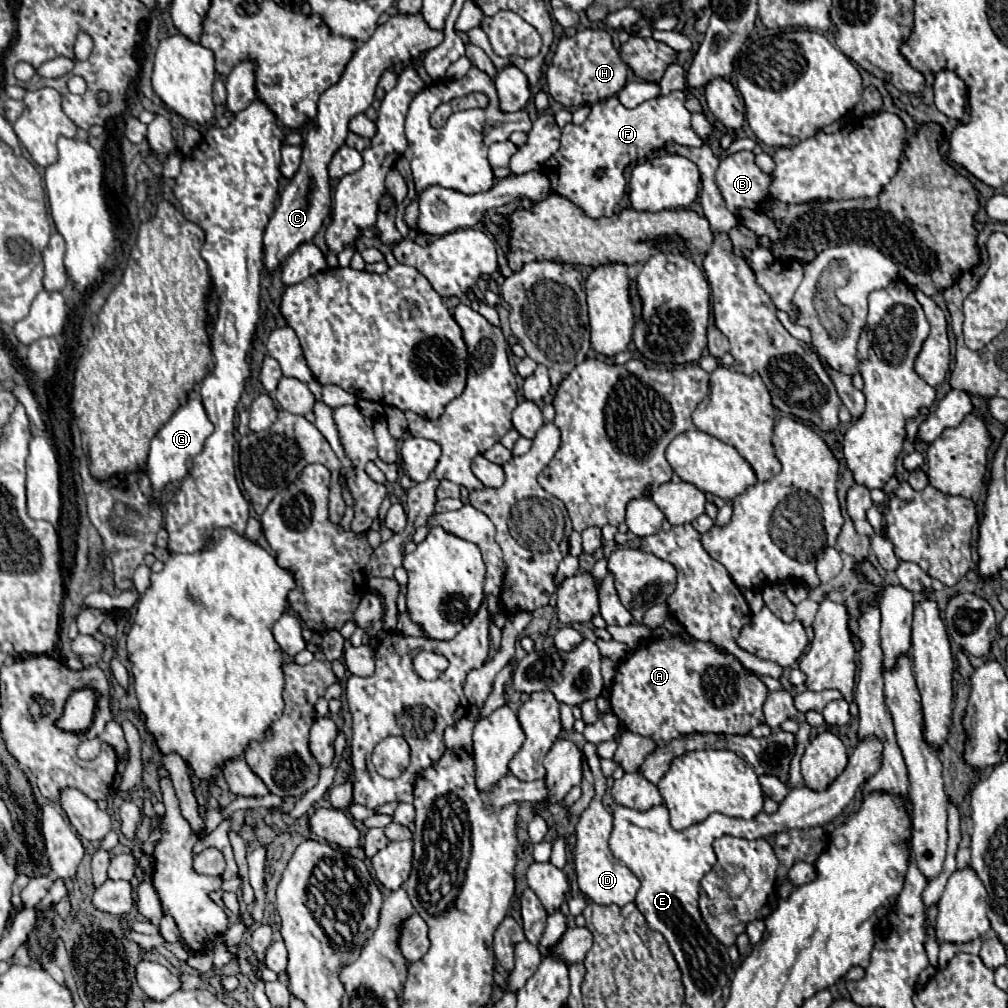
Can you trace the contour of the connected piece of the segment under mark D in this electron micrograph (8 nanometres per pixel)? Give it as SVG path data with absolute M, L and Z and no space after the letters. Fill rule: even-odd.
M585 742L583 752L587 756L587 764L595 776L595 798L591 800L589 808L581 814L581 820L577 824L577 846L575 846L575 872L577 872L577 882L581 892L597 902L597 904L617 904L617 906L625 906L629 902L635 902L635 894L639 890L639 880L637 876L623 866L619 860L615 860L611 848L609 848L609 836L611 836L611 828L613 828L613 816L603 808L601 804L601 796L605 790L605 776L601 774L599 768L599 756L597 756L597 746L591 742Z

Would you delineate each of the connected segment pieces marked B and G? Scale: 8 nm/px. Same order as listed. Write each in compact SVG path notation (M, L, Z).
M735 152L721 160L715 182L731 214L739 216L741 208L757 210L769 200L771 174L765 174L757 164L753 152Z
M191 398L155 434L155 438L151 440L151 450L149 450L149 460L147 460L147 472L151 478L153 490L155 490L153 492L155 498L161 496L161 490L165 488L167 482L177 482L177 480L185 478L185 474L191 468L193 458L203 450L203 442L211 432L213 432L213 424L205 412L203 402L199 398Z

